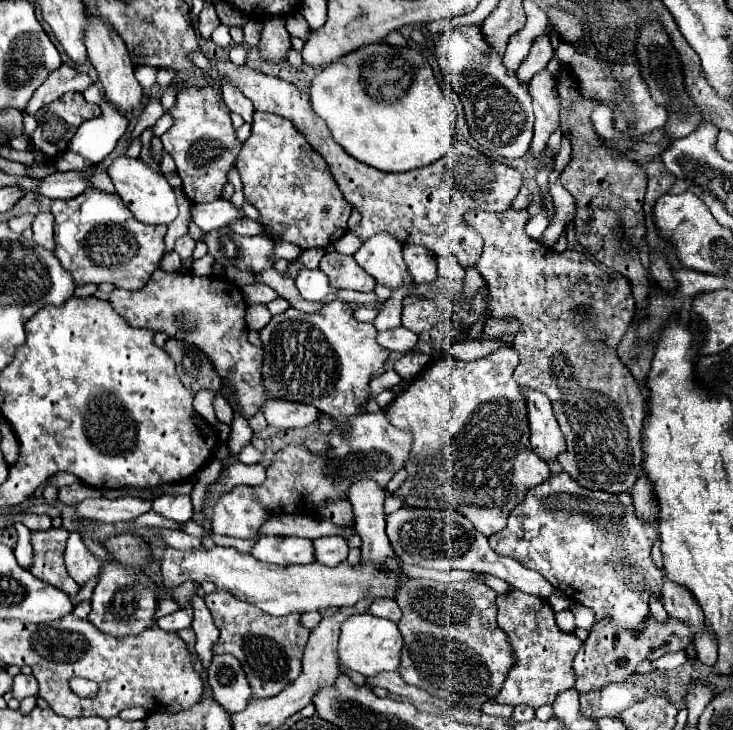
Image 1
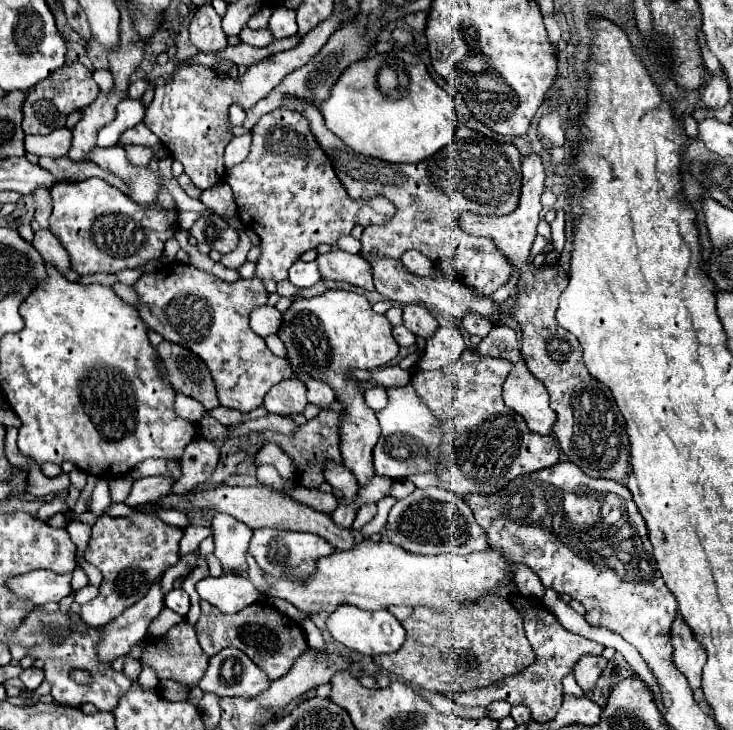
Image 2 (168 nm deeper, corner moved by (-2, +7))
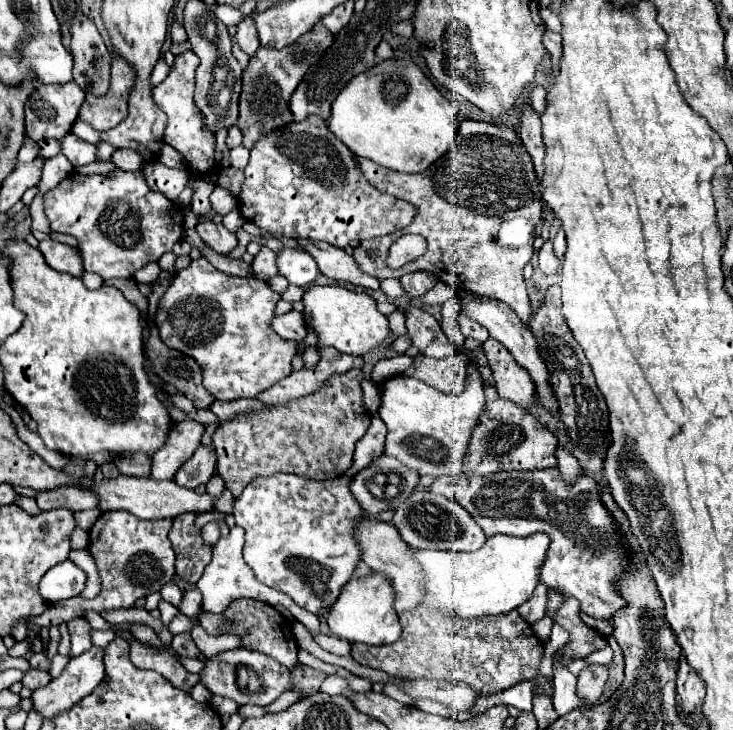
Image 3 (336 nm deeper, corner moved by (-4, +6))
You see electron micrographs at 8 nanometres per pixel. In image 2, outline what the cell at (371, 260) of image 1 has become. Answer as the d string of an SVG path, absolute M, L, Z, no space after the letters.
M374 257L370 259L372 271L374 271L374 285L380 295L384 295L390 301L400 301L400 303L426 303L434 305L436 309L444 311L446 319L462 319L466 313L478 313L486 319L498 317L500 305L494 303L492 299L486 297L476 297L472 295L460 281L450 281L450 279L432 279L432 277L416 277L412 275L400 259L388 259L388 257Z

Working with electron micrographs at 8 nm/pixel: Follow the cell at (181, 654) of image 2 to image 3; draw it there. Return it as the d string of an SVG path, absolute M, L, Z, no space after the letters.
M178 634L178 636L174 636L172 648L174 648L180 656L184 656L184 658L198 658L198 656L200 656L200 650L198 650L198 646L194 644L194 640L190 638L190 634Z

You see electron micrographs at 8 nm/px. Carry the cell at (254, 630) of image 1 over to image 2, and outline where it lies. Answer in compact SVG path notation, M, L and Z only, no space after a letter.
M202 601L202 615L196 623L196 635L198 635L200 647L210 657L226 647L236 647L244 651L264 673L268 673L270 681L276 681L282 675L286 675L292 663L296 661L296 657L300 657L308 649L302 625L282 615L278 609L270 607L270 603L264 603L264 601L252 603L234 615L224 615L208 601Z

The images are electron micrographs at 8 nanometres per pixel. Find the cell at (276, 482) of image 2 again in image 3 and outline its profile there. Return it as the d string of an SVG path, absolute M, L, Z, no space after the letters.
M278 472L268 478L252 480L234 504L236 524L246 530L244 560L254 570L256 578L270 586L286 592L298 606L312 614L330 612L334 600L338 600L342 586L352 578L356 564L362 558L358 540L354 540L354 524L366 518L358 500L350 492L352 478L338 476L338 480L306 480L304 476Z

